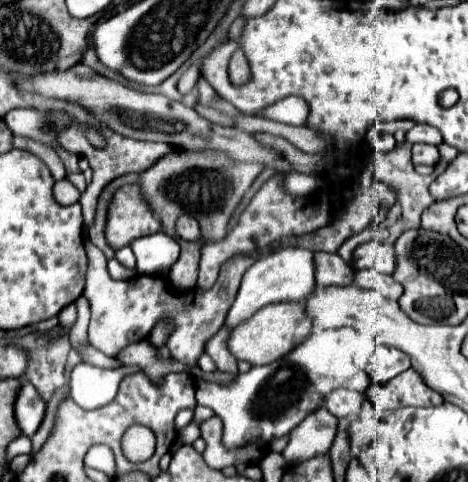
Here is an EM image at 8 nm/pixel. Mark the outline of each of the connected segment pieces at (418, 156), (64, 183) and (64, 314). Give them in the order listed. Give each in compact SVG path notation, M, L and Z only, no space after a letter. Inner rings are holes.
M414 144L412 146L412 160L414 160L414 164L434 166L440 162L440 152L436 146L430 146L430 144Z
M68 178L58 180L56 186L54 186L54 198L56 198L56 202L60 202L60 204L74 204L74 202L80 200L80 196L82 196L82 194L76 190L76 186L74 186Z
M74 304L66 306L66 308L58 314L58 320L60 320L62 326L72 326L72 324L76 322L76 306L74 306Z

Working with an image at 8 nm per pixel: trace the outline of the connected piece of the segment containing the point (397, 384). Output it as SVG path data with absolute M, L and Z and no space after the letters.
M410 368L386 384L370 386L368 398L376 410L394 410L402 406L438 406L444 398L428 388L422 376Z

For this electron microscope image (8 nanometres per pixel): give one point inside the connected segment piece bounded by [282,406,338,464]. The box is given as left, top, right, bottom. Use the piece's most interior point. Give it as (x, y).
(314, 436)

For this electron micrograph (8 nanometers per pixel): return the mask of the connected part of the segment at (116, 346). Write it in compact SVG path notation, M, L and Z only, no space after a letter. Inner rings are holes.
M86 240L86 254L88 254L88 274L86 274L86 288L84 296L90 302L90 344L104 352L106 356L116 358L122 348L126 348L132 342L146 340L152 328L160 322L166 320L172 324L172 332L166 338L166 348L170 350L172 358L194 368L198 364L198 358L204 354L206 342L222 328L224 318L236 298L236 292L240 288L240 280L254 264L256 254L244 256L234 256L220 268L220 276L214 282L210 290L176 290L170 286L166 278L160 276L148 276L148 274L136 274L130 280L112 280L108 270L106 270L106 258L104 254L90 242Z

